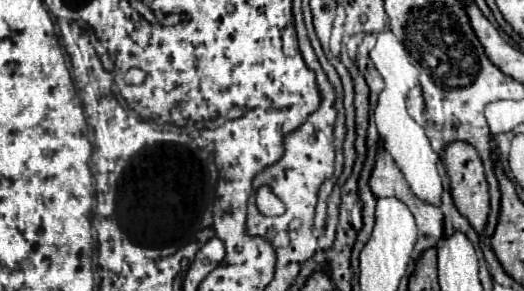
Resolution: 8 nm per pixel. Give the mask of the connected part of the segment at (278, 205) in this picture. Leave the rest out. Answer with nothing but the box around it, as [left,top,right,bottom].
[256,187,286,216]

